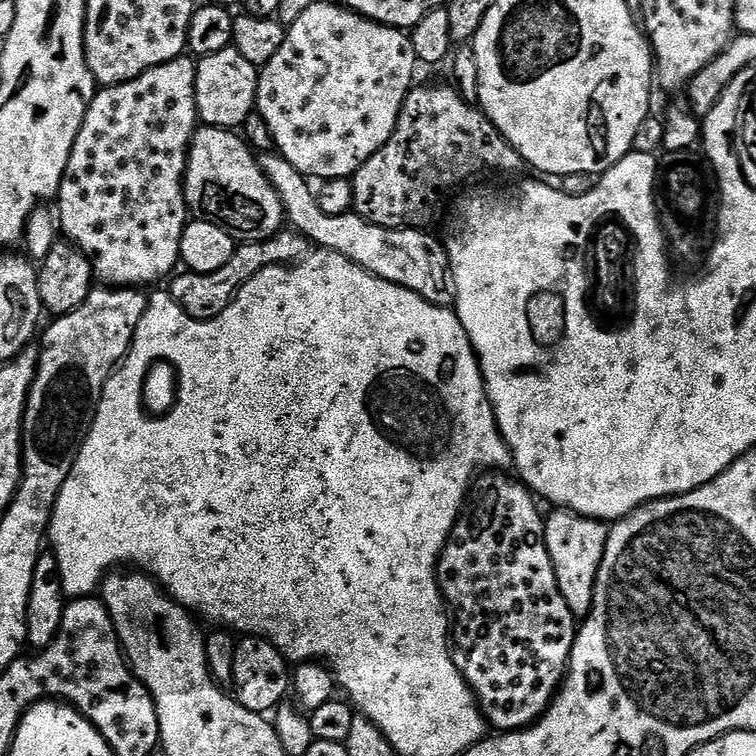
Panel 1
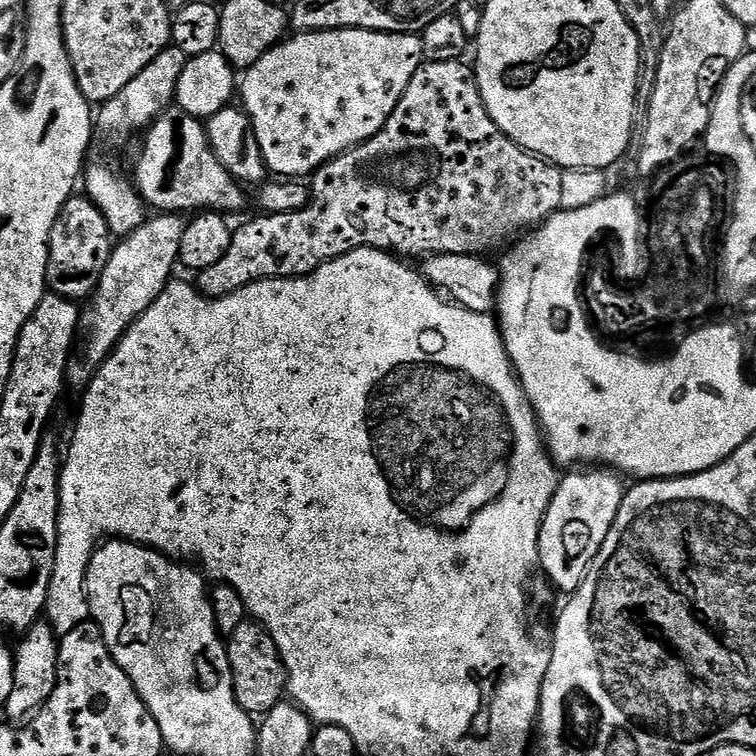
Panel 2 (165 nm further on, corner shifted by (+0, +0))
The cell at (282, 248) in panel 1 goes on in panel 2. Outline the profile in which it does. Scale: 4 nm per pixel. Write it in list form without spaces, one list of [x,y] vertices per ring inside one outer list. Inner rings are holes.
[[[464,60],[434,62],[433,64],[425,62],[420,65],[420,68],[414,74],[414,78],[410,78],[410,86],[406,86],[406,94],[402,94],[402,98],[398,102],[394,114],[390,114],[386,126],[382,126],[382,130],[378,134],[374,134],[374,138],[362,142],[342,156],[337,156],[335,160],[325,164],[324,167],[315,172],[310,180],[310,203],[308,207],[303,208],[300,212],[260,214],[257,220],[252,220],[249,224],[242,225],[241,228],[237,227],[232,234],[230,250],[226,250],[226,254],[222,254],[222,258],[218,258],[218,262],[214,262],[214,266],[199,269],[198,287],[205,296],[217,300],[242,290],[247,284],[253,284],[255,280],[308,276],[312,272],[318,271],[323,264],[330,262],[334,257],[353,252],[356,248],[382,248],[386,252],[399,254],[404,258],[409,258],[408,256],[427,258],[444,255],[480,256],[481,254],[488,254],[486,252],[490,251],[491,248],[501,247],[500,249],[503,249],[513,238],[519,237],[533,228],[540,227],[554,213],[561,211],[563,177],[564,172],[557,168],[555,164],[551,164],[550,161],[544,160],[515,144],[498,127],[494,118],[490,118],[490,114],[482,102],[482,94],[471,63]]]

